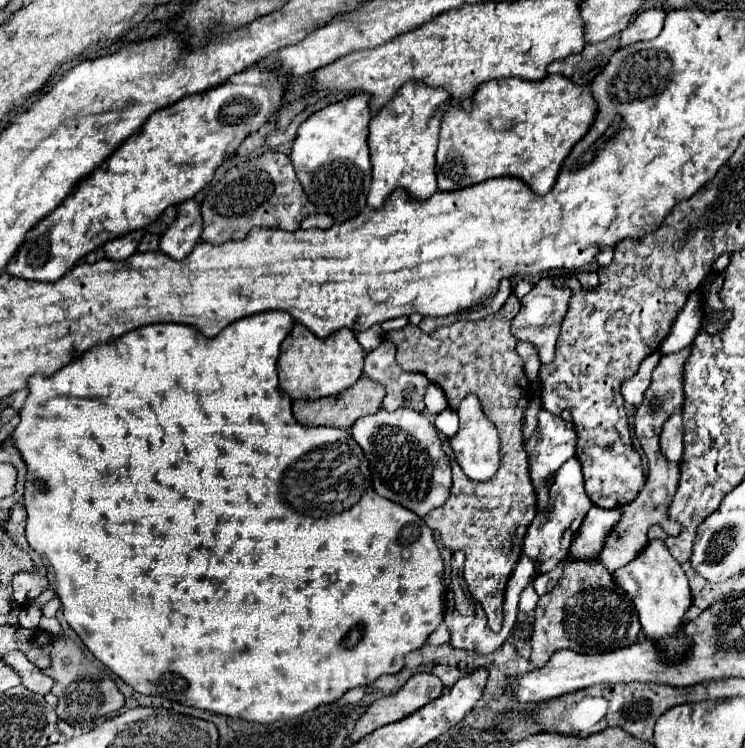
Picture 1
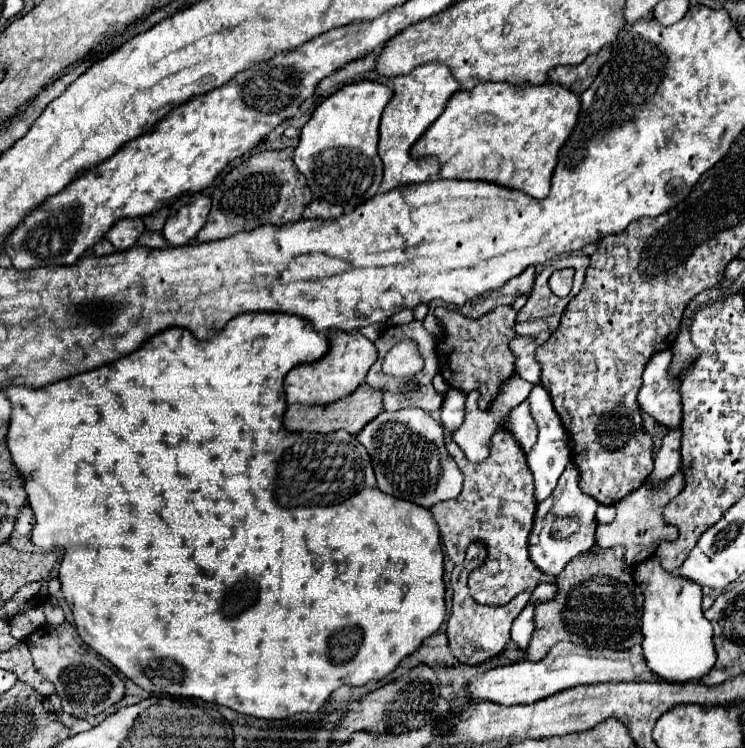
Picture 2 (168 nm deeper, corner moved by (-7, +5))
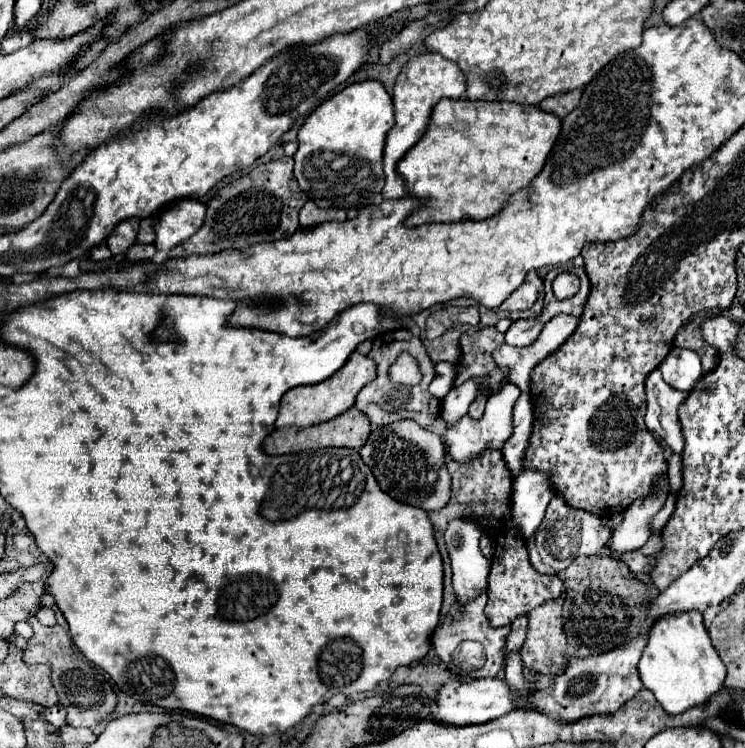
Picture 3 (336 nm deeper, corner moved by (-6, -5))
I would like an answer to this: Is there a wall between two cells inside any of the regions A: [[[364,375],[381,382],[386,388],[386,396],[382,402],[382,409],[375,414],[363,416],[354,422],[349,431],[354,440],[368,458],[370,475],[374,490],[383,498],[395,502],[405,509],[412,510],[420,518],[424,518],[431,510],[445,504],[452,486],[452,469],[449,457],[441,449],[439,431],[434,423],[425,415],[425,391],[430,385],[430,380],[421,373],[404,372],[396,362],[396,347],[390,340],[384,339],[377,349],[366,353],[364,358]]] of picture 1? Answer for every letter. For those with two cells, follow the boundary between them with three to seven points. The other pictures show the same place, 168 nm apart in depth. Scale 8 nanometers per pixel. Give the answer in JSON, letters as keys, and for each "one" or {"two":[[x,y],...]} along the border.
{"A":{"two":[[382,409],[391,411],[397,408],[408,407],[424,413]]}}

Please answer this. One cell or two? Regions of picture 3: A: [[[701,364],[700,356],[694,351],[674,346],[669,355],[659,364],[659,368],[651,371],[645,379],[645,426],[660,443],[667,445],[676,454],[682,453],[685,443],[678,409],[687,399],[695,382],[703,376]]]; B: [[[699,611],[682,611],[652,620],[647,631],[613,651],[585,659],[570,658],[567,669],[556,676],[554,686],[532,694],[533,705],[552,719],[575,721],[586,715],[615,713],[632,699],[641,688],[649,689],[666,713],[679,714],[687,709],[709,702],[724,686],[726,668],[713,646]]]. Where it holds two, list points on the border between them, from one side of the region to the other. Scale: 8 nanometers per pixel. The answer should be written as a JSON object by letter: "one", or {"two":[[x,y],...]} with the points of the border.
{"A":{"two":[[658,368],[662,378],[670,386],[688,392]]},"B":{"two":[[646,631],[646,643],[637,663],[637,672],[644,687]]}}

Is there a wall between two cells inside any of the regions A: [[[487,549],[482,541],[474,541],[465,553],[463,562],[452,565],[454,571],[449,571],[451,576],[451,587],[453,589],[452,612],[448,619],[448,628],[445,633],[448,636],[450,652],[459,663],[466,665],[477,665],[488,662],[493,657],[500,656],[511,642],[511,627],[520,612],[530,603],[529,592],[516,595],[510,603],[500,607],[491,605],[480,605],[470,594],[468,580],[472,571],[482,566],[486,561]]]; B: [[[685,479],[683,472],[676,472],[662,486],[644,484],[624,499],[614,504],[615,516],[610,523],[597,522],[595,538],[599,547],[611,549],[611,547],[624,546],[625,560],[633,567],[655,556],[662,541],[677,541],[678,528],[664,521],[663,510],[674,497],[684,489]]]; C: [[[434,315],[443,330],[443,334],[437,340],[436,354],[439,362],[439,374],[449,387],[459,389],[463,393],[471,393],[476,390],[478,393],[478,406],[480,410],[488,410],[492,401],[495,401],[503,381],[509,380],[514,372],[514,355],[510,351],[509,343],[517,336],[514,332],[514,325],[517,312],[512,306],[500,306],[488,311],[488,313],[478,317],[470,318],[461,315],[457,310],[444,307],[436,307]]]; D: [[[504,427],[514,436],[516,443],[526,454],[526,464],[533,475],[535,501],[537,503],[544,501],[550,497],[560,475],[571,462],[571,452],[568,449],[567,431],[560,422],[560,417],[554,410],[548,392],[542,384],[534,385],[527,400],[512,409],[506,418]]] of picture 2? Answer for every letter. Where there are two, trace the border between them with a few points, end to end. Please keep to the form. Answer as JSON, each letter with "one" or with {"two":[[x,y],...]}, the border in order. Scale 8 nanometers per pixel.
{"A":"one","B":"one","C":"one","D":{"two":[[527,399],[529,412],[538,430],[537,439],[527,454]]}}

